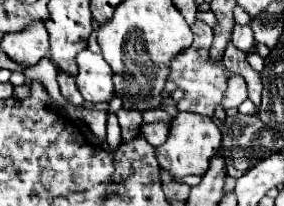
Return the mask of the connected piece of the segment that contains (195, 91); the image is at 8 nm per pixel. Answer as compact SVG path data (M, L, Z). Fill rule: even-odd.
M195 21L191 25L191 31L195 37L193 45L185 53L179 53L173 59L169 81L173 81L177 87L181 87L185 91L185 97L177 103L179 111L191 111L191 113L213 117L215 107L221 105L221 101L223 101L223 91L227 87L229 71L225 69L223 63L211 63L209 61L209 45L213 41L213 29L201 21Z

